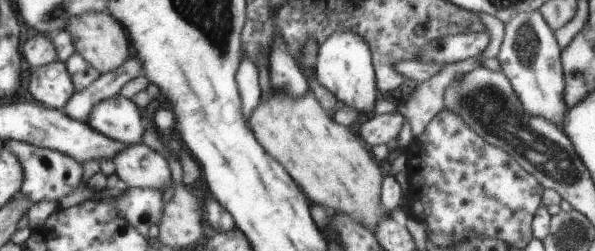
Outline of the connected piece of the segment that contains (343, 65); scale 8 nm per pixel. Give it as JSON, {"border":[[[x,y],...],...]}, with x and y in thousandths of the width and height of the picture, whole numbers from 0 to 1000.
{"border":[[[582,127],[546,151],[536,183],[528,303],[534,303],[533,323],[555,359],[566,398],[575,398],[582,422],[602,438],[603,450],[612,454],[629,430],[635,382],[629,235],[624,187],[605,139]]]}

